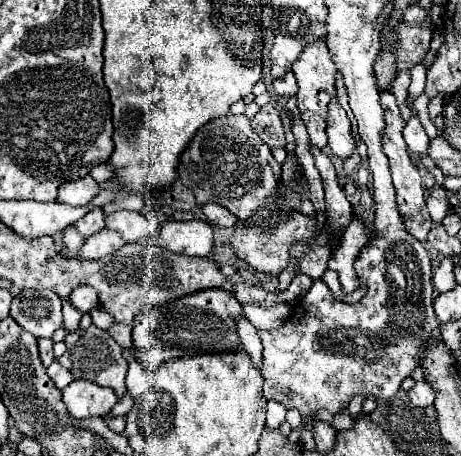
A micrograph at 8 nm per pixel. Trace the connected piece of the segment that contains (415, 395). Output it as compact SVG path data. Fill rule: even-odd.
M418 381L408 389L410 403L416 407L428 407L434 403L434 391L428 387L426 381Z

